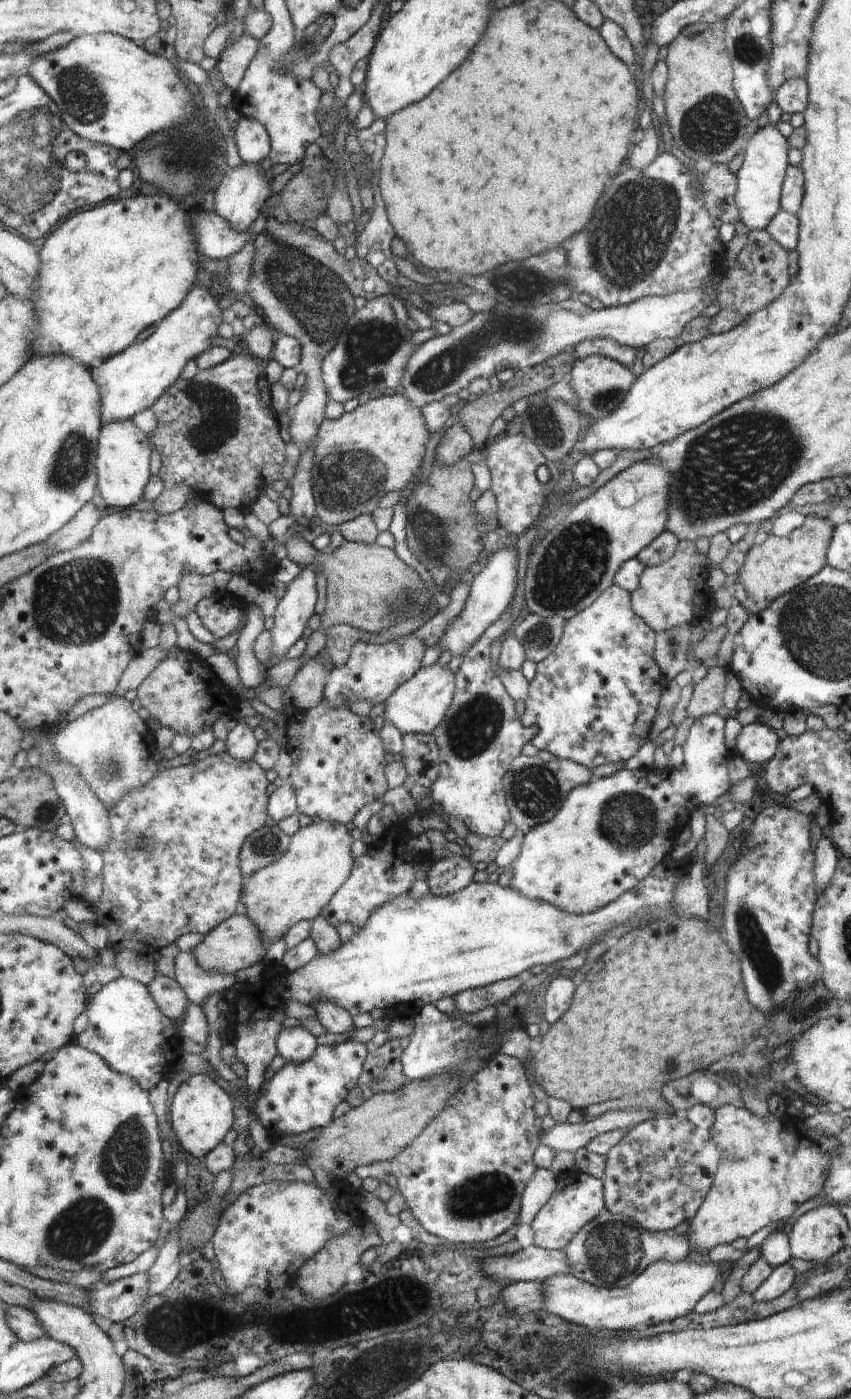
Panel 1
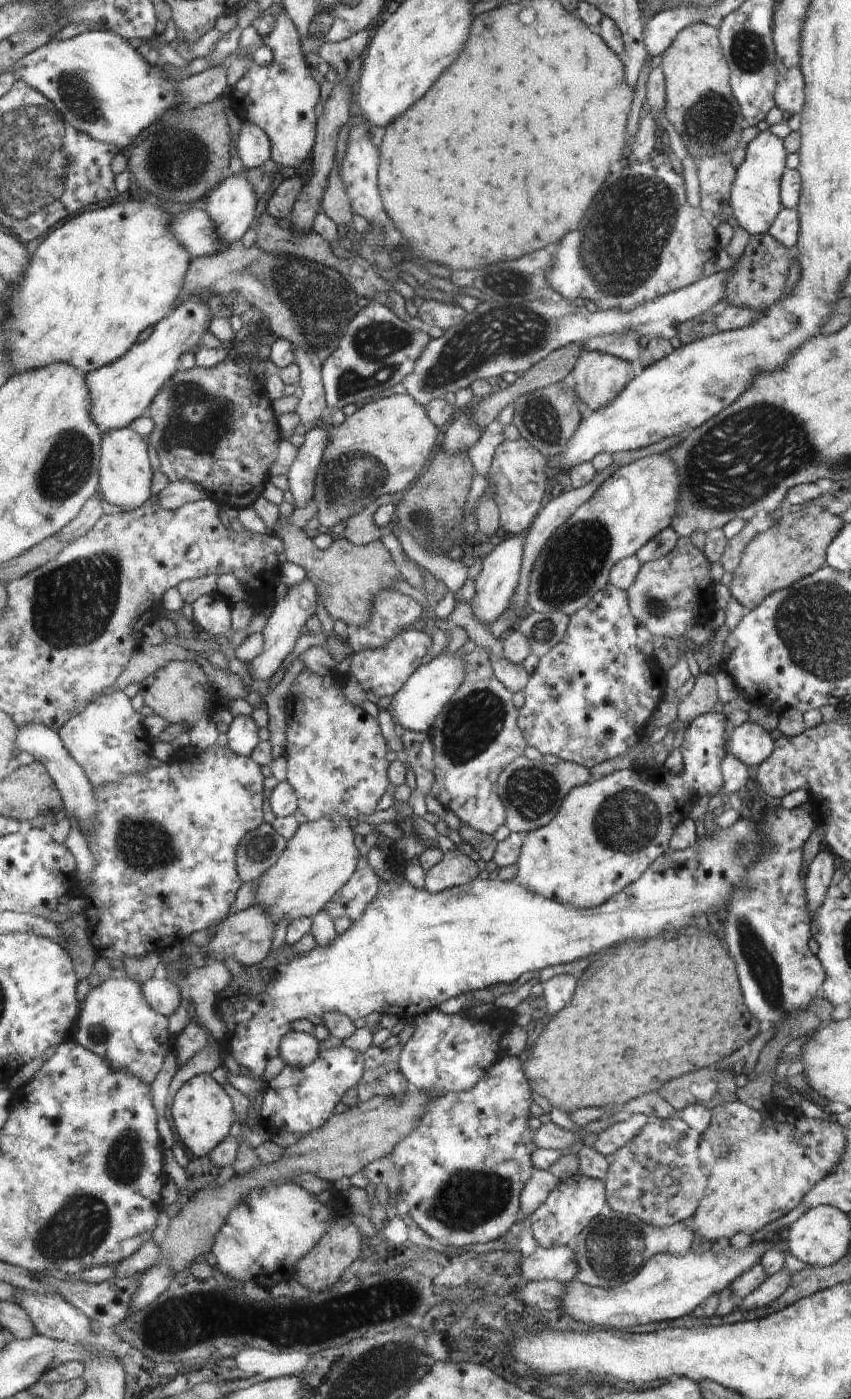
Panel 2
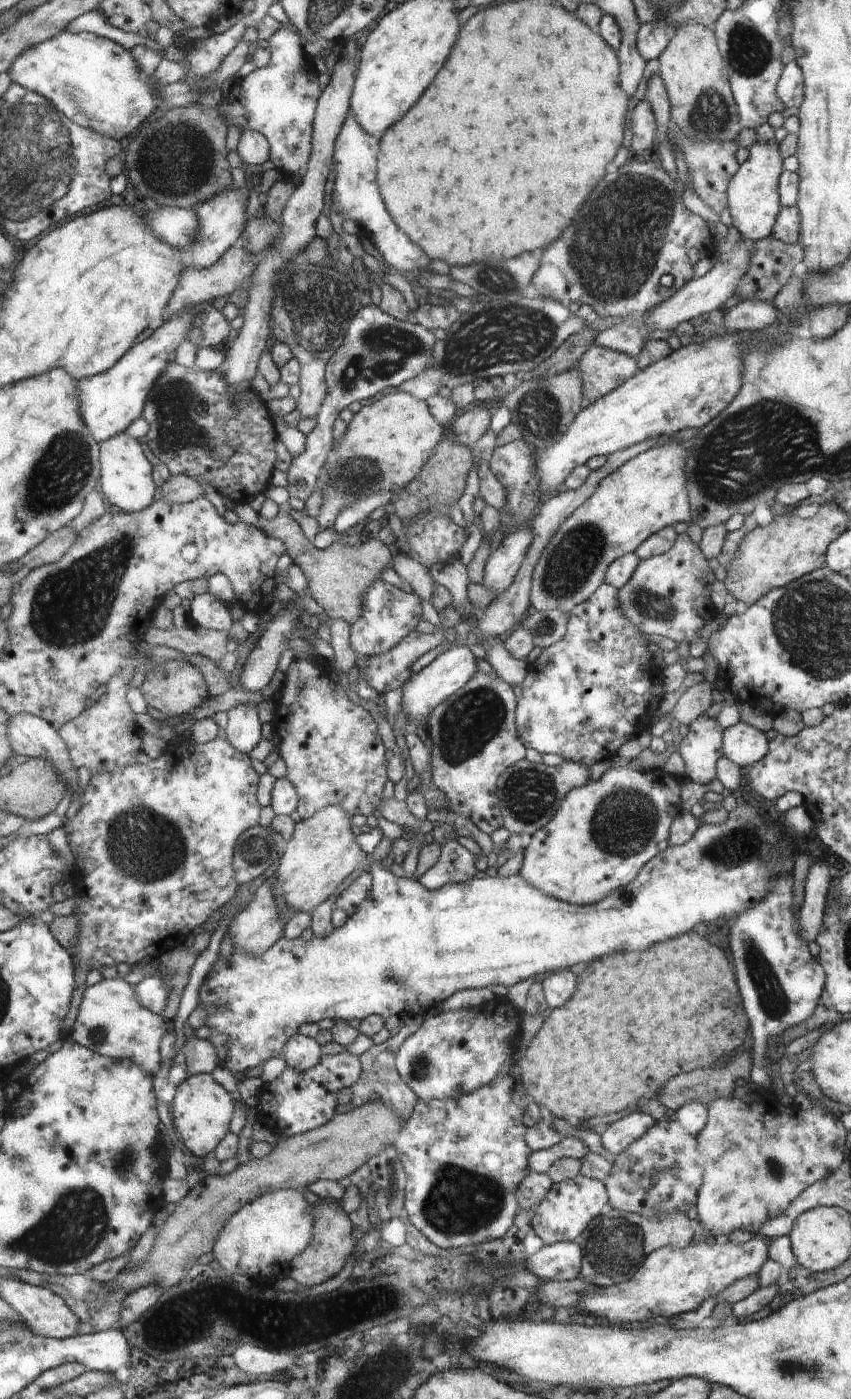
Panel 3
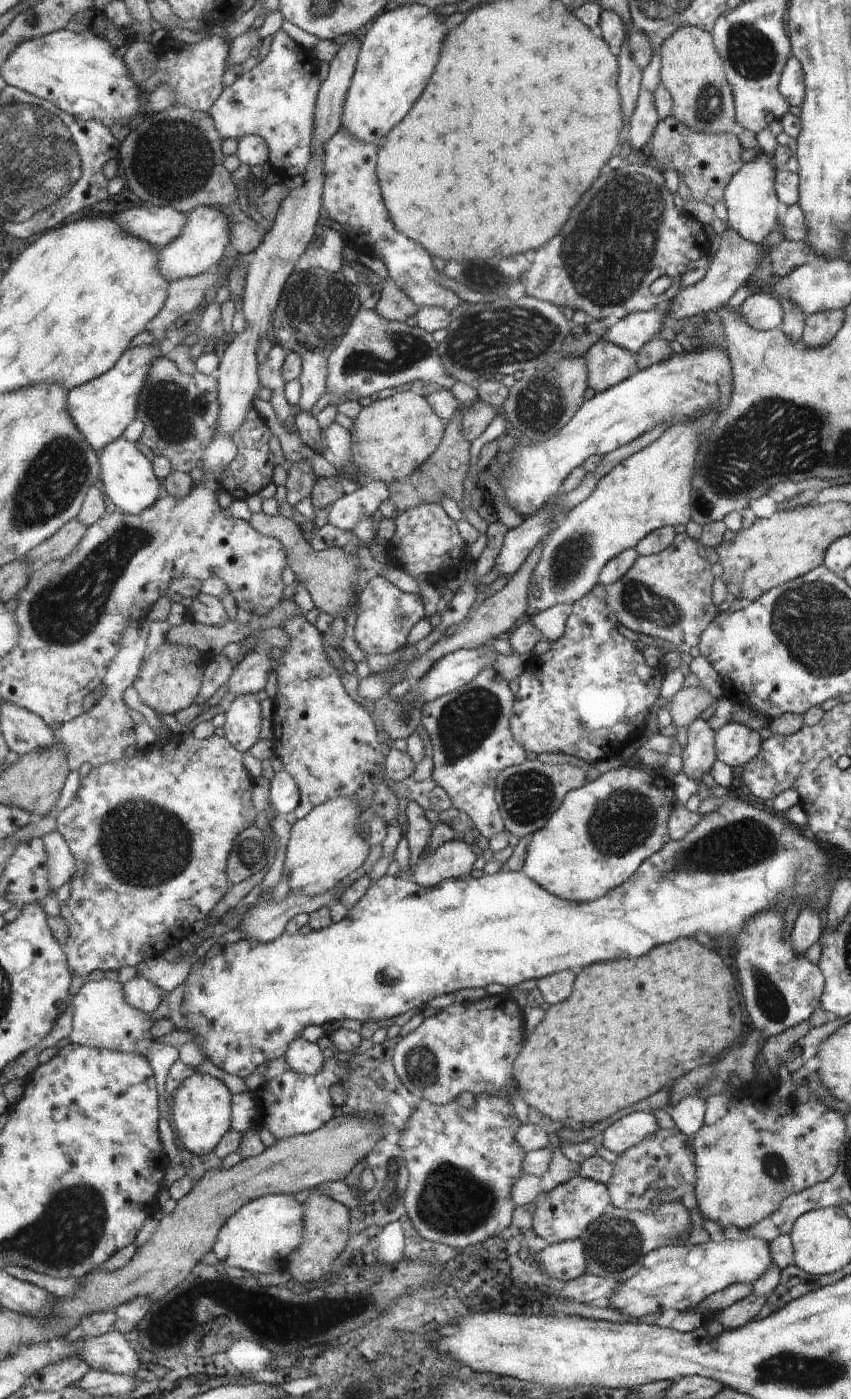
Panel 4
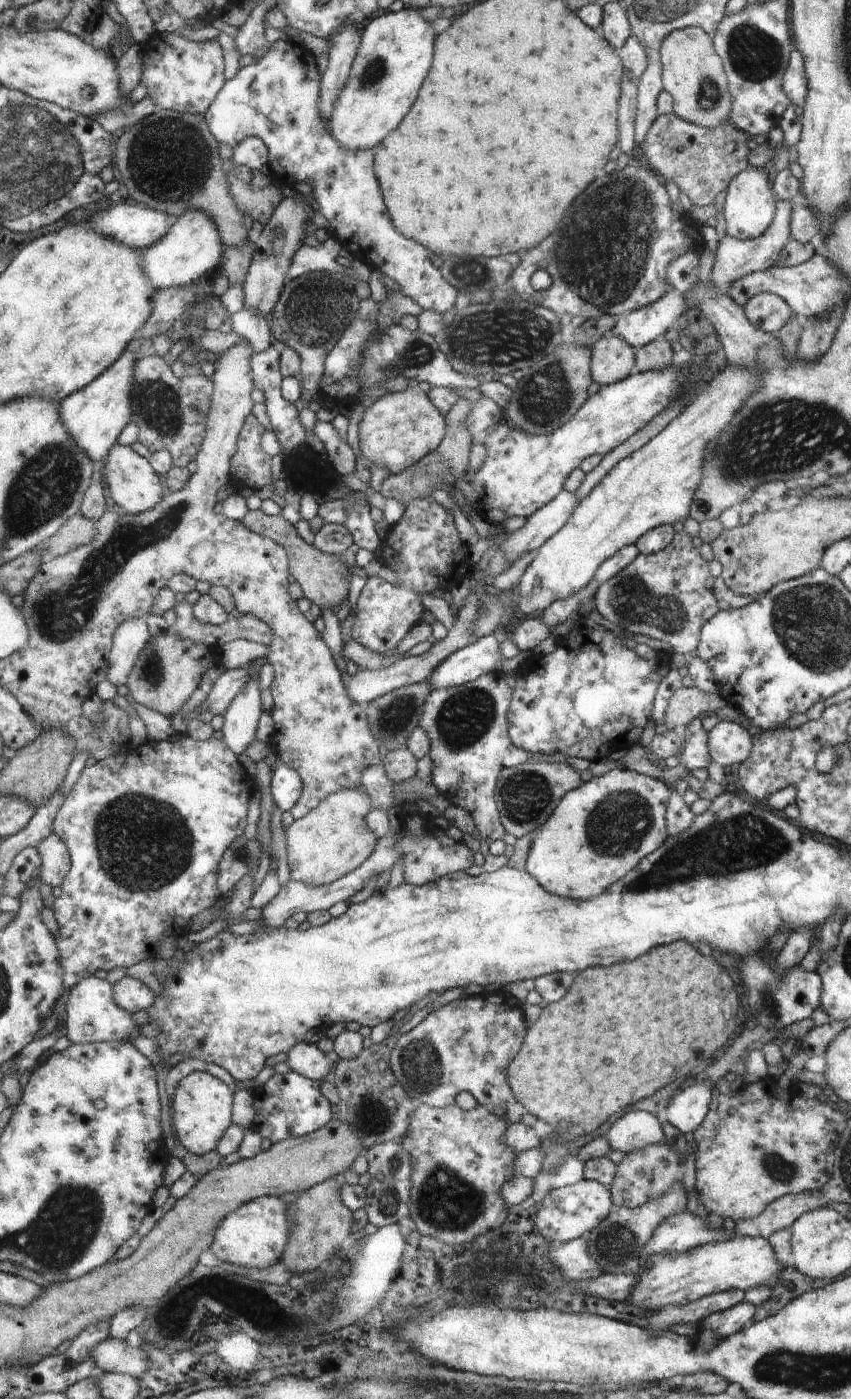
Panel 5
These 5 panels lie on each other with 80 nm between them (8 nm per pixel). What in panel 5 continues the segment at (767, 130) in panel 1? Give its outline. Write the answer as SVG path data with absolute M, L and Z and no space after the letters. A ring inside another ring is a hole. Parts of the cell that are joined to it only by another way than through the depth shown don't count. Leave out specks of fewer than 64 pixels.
M750 165L730 181L722 213L726 219L726 232L734 238L758 239L774 222L777 201L770 190L768 176L762 169Z

